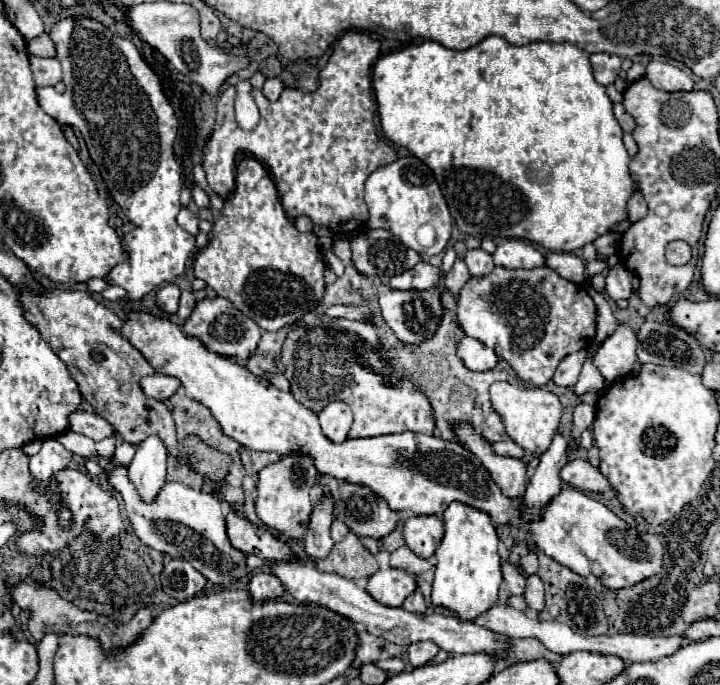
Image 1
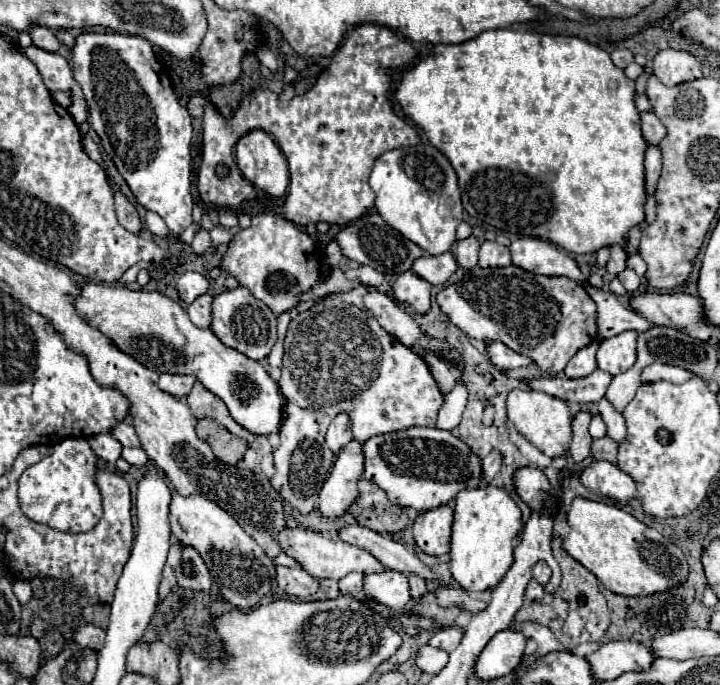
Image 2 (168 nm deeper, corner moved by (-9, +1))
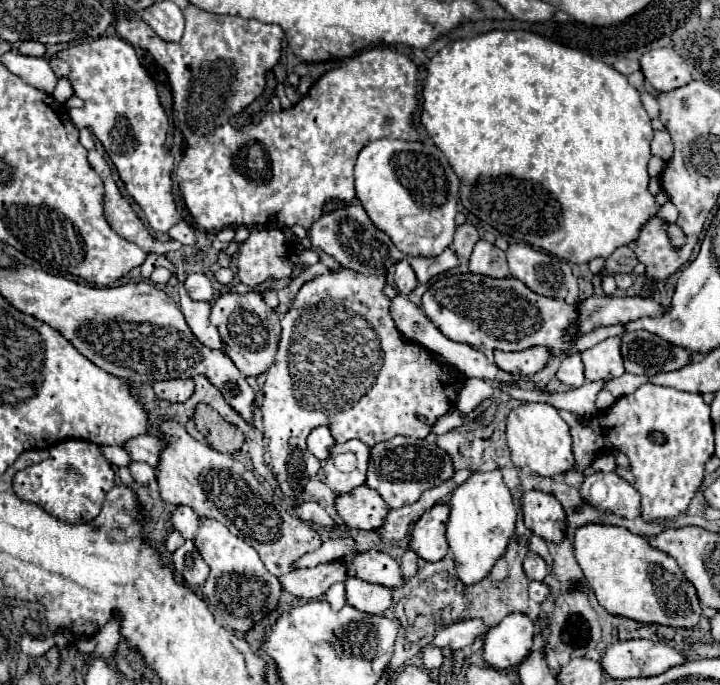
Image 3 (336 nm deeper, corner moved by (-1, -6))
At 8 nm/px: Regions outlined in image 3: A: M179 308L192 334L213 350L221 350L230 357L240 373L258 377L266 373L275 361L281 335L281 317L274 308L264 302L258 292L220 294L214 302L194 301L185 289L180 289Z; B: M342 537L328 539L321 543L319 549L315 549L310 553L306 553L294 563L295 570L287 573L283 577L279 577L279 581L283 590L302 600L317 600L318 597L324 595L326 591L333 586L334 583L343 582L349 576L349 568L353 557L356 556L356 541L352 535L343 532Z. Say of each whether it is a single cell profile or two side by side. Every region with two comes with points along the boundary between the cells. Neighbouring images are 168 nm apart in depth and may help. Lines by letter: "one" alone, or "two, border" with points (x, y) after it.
A: two, border (211, 302), (209, 321), (217, 330), (222, 341), (222, 350)
B: two, border (355, 552), (352, 551), (343, 556), (318, 562), (313, 566), (295, 569)

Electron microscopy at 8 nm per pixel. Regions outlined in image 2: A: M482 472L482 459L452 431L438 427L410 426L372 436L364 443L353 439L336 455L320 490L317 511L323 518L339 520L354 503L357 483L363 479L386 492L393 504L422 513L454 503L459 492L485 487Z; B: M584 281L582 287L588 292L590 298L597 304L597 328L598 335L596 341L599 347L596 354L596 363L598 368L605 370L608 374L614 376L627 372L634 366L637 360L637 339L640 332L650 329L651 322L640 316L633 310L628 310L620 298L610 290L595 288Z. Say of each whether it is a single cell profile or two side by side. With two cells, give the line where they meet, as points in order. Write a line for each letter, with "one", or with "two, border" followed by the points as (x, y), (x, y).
A: two, border (362, 443), (360, 447), (362, 454), (362, 478)
B: two, border (638, 333), (633, 329), (629, 329), (604, 339), (599, 343)

